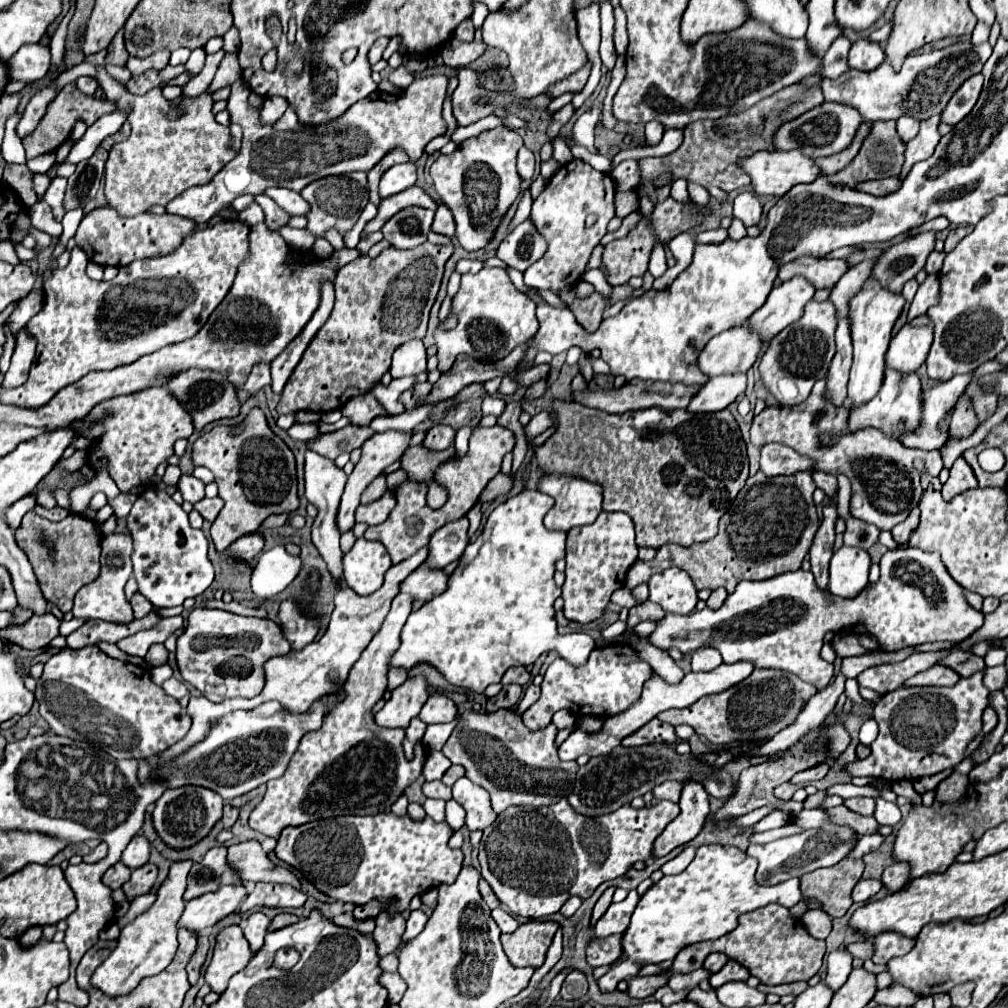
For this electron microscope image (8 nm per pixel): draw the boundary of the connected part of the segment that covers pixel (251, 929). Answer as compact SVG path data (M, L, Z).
M255 911L251 913L245 923L243 923L243 933L245 933L245 939L249 941L251 949L253 951L259 951L263 947L263 937L267 933L267 927L269 927L269 917L261 911Z

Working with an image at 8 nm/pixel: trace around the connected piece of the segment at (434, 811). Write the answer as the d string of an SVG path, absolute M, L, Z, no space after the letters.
M427 799L423 809L433 821L445 821L445 805L446 802L441 799Z

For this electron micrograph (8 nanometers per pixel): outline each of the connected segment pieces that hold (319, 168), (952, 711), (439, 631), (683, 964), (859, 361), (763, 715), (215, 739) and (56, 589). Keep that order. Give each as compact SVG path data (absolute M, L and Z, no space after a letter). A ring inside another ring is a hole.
M431 75L413 81L405 95L397 97L391 93L375 91L373 95L357 101L337 123L323 125L303 125L297 121L293 107L277 121L277 125L261 125L259 109L249 107L249 87L243 79L231 85L231 95L227 111L231 123L243 129L243 141L239 155L229 161L207 185L191 187L167 205L169 213L191 217L197 223L209 221L215 213L231 207L231 203L245 195L259 195L269 187L287 187L293 191L305 189L309 183L351 171L369 171L379 159L393 147L403 147L411 161L417 161L425 145L445 133L445 123L441 117L441 105L445 101L449 79L445 75Z
M973 673L971 677L961 679L953 687L901 687L897 691L889 691L889 693L881 695L881 699L877 701L877 705L873 709L873 719L879 725L879 735L871 745L871 755L863 761L849 763L845 767L845 771L851 777L875 777L875 779L893 783L893 781L901 781L901 779L917 781L925 775L933 775L943 769L957 767L965 759L969 743L977 735L981 735L981 729L983 729L981 713L987 707L989 691L983 687L981 679L983 679L983 673ZM891 727L899 727L899 741Z
M523 489L495 507L485 521L481 535L469 543L461 555L457 569L449 577L447 589L409 615L401 633L401 645L391 659L391 667L405 667L409 671L413 665L425 661L437 667L449 683L483 693L487 685L499 683L509 667L531 665L547 651L557 651L575 667L585 665L589 653L595 649L593 637L587 633L561 635L557 631L553 601L561 595L561 589L555 585L553 573L555 563L565 557L567 537L563 531L549 531L543 525L543 517L551 507L553 499L537 489Z
M781 905L761 907L749 915L741 915L739 925L733 931L729 931L727 935L719 937L717 941L709 941L709 943L701 941L701 943L693 943L691 947L683 947L667 971L663 971L659 975L649 975L649 977L635 975L633 979L629 979L627 993L631 997L639 997L639 999L649 997L659 987L667 985L671 975L691 973L695 969L701 969L705 957L713 951L721 951L721 953L727 953L729 959L737 959L741 965L745 965L749 969L751 975L759 977L761 983L781 985L781 983L793 983L793 981L809 981L821 967L821 961L825 955L825 941L811 937L805 931L803 923L799 919L791 917L785 907L781 907Z
M867 281L863 289L857 293L857 297L851 299L849 319L853 327L853 367L847 389L847 399L851 401L851 409L869 403L881 391L885 377L885 351L891 341L891 329L897 317L901 315L903 305L905 305L903 295L889 293L877 281Z
M753 671L745 681L735 687L703 697L685 709L667 709L657 715L661 721L677 727L691 725L697 735L705 737L713 745L731 745L731 743L757 743L769 741L781 729L795 723L805 703L817 693L817 689L795 675L785 671Z
M317 701L313 707L305 713L305 719L301 715L289 715L279 703L263 703L251 711L235 711L225 715L209 735L191 747L177 763L169 763L165 767L165 779L169 779L169 787L181 787L181 785L201 785L217 791L223 799L235 799L239 795L245 795L259 785L277 779L287 769L293 753L297 751L301 733L313 731L321 727L321 719L325 715L325 707Z
M29 511L25 513L19 529L15 531L15 539L17 539L17 545L29 557L35 569L35 575L41 583L41 591L45 599L49 599L49 603L59 605L63 613L73 609L75 593L85 583L91 583L99 575L99 555L101 555L103 533L95 521L79 513L69 513L63 521L53 523ZM45 543L52 543L53 548L49 549Z

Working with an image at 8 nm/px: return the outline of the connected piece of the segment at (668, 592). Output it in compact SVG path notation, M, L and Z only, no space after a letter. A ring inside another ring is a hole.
M671 567L651 577L649 599L659 603L665 611L685 615L697 605L697 587L683 569Z

